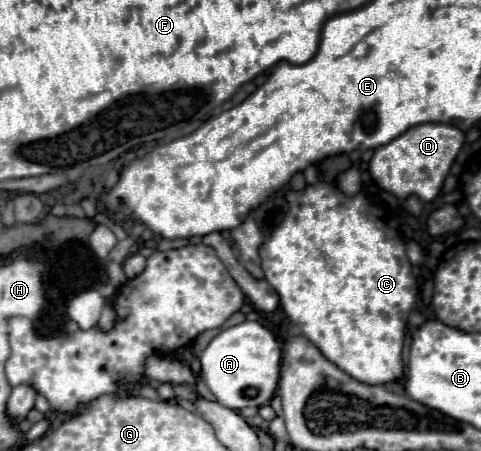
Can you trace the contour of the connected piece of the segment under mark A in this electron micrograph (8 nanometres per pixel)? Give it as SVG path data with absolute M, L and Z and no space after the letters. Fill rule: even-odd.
M242 322L238 326L222 330L204 348L200 356L200 374L208 384L216 400L232 410L242 410L250 406L266 406L276 392L280 378L280 358L282 348L276 336L258 322Z

